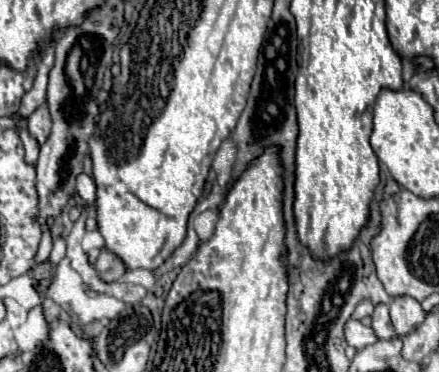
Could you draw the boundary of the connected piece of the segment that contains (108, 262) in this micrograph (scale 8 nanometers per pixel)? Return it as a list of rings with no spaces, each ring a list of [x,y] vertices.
[[[105,248],[95,262],[95,270],[99,272],[99,278],[103,282],[119,282],[125,274],[125,266],[111,252],[105,252]]]

